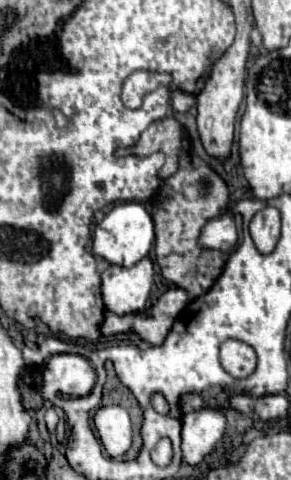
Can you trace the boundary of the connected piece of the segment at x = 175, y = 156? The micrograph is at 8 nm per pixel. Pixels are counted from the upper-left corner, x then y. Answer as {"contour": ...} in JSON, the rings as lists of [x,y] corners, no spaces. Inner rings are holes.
{"contour":[[[165,117],[151,123],[137,143],[137,149],[129,149],[135,155],[151,155],[155,151],[165,153],[165,165],[159,171],[161,177],[171,177],[179,169],[179,153],[185,131],[175,117]]]}

